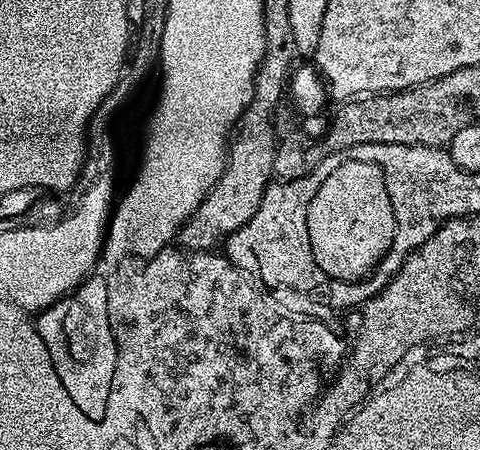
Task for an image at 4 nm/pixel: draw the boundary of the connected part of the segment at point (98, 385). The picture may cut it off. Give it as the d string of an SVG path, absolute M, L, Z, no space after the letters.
M90 275L72 293L46 307L36 317L35 330L48 348L65 394L79 411L99 418L116 364L116 344L107 316L107 285L97 275Z

